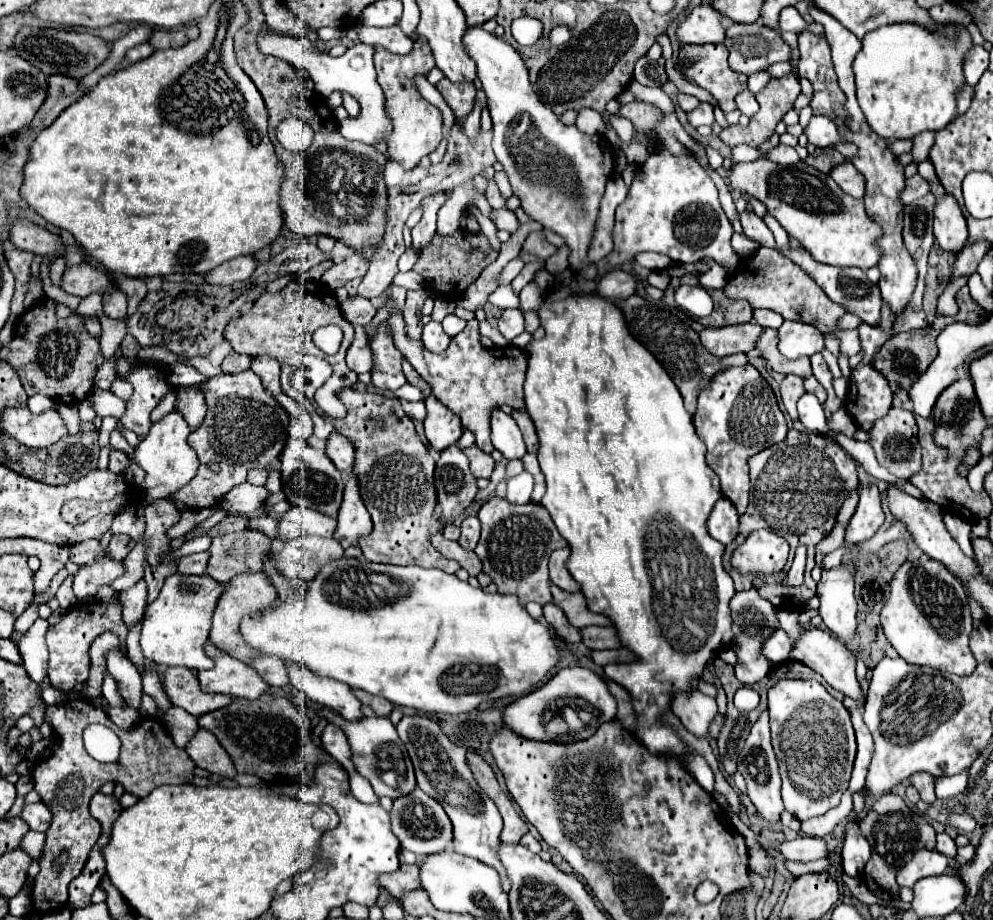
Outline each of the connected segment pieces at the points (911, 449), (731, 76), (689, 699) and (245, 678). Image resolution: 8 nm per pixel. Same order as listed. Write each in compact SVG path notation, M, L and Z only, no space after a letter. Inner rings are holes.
M892 407L886 417L882 417L880 421L876 421L872 425L868 435L870 435L868 443L872 445L878 463L882 467L886 467L896 479L908 481L914 473L918 473L918 469L922 467L922 463L920 463L920 445L918 445L918 437L916 437L918 427L916 427L914 413L910 409Z
M684 45L680 49L680 55L678 55L678 69L682 71L682 75L690 83L696 83L698 87L702 87L708 93L712 93L712 97L716 99L718 107L724 113L736 109L734 97L740 91L746 89L746 75L734 73L730 69L730 65L728 65L728 49L724 45Z
M692 689L690 693L684 693L678 699L674 699L672 711L678 715L686 731L698 739L708 737L708 729L714 717L718 715L716 699L700 693L698 689Z
M210 643L206 645L206 651L210 651L210 659L214 659L214 667L210 671L198 671L202 691L244 697L250 701L266 693L268 683L250 665L230 657L228 653L220 653L220 649Z

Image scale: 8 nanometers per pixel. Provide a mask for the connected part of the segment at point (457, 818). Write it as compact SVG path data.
M404 715L396 725L400 739L404 741L408 755L414 763L418 787L434 797L444 811L448 813L454 825L454 851L462 855L470 855L490 867L494 867L500 876L502 889L508 892L511 887L502 863L498 861L498 845L500 845L500 831L502 831L502 817L494 805L494 801L478 787L472 771L466 763L466 749L450 743L450 739L440 731L438 723L430 717L420 715Z

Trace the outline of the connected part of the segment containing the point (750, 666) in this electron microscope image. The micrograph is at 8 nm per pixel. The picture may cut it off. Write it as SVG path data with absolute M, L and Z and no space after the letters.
M756 589L736 593L732 597L732 601L730 601L730 607L732 607L732 613L734 613L734 635L736 635L732 649L738 655L736 677L744 685L754 685L760 679L764 679L768 675L768 671L770 671L768 661L764 661L764 657L758 657L758 649L762 649L762 641L766 639L766 633L770 633L770 629L778 627L776 609L766 599L758 597Z

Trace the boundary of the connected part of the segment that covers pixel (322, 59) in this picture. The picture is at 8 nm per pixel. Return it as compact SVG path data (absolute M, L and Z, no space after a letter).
M262 31L260 33L260 51L264 55L272 55L272 57L280 57L284 61L288 61L290 65L294 65L296 69L306 69L316 85L316 91L320 95L326 97L326 87L328 89L338 89L344 93L350 93L362 107L360 117L356 119L340 119L338 121L338 133L344 139L350 141L362 141L372 145L378 139L384 139L386 133L390 133L390 121L386 121L386 113L384 113L384 95L382 89L376 81L376 71L374 71L374 47L366 45L366 43L356 43L354 47L350 47L342 57L330 57L328 53L320 53L316 49L316 45L306 39L306 37L294 37L294 35L278 35L278 33L270 33L270 31Z

